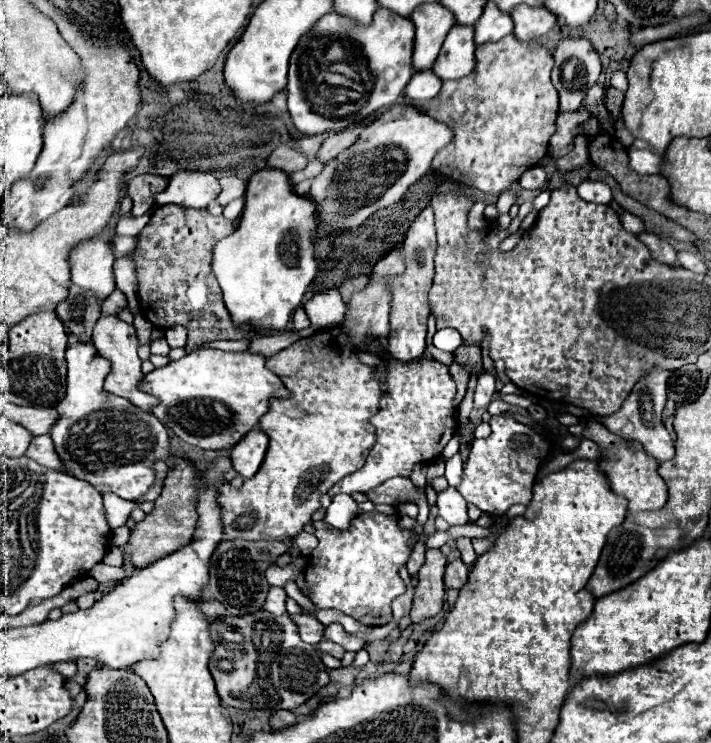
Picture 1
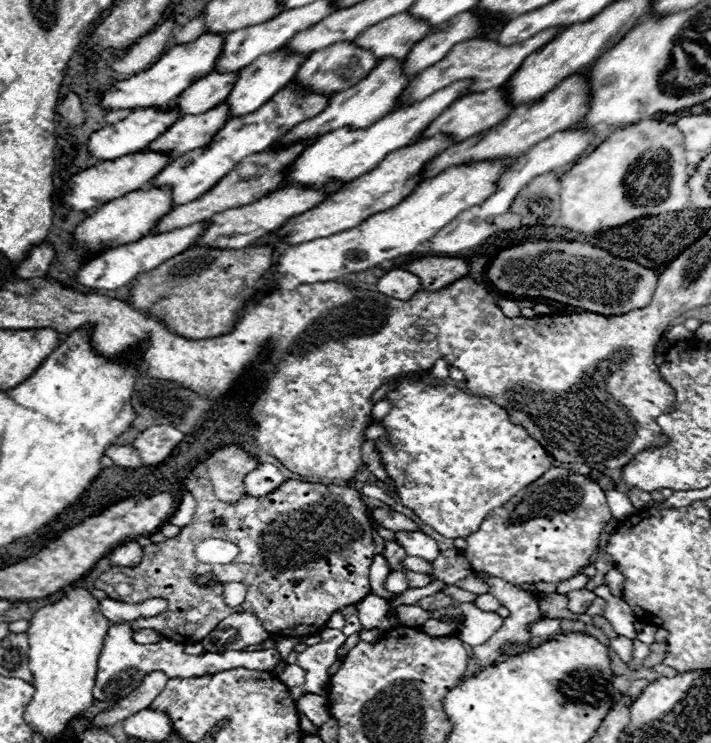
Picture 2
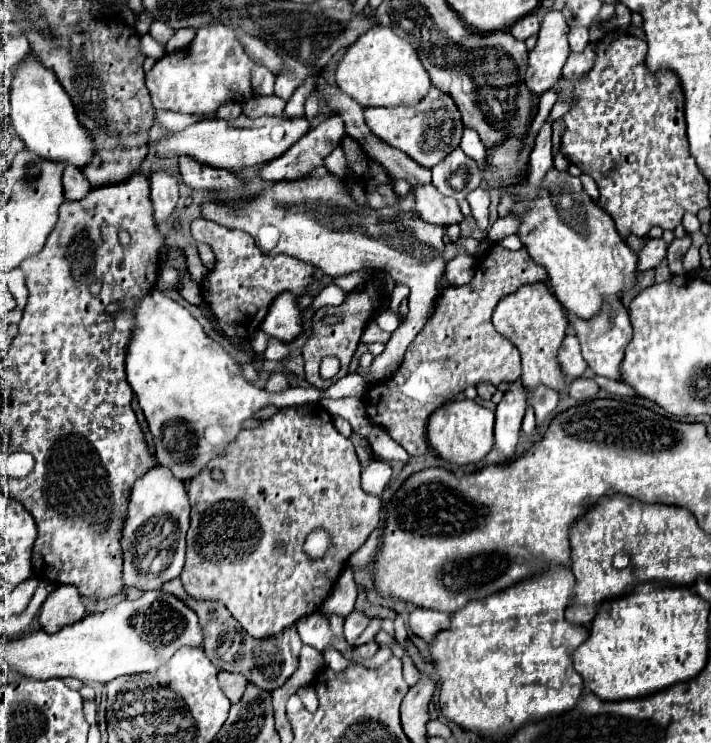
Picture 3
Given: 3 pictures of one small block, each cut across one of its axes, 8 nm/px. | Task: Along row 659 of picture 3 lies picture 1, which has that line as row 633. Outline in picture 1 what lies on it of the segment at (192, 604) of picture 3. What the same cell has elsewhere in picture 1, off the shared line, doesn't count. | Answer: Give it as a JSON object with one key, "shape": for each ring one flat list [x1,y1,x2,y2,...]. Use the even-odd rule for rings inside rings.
{"shape":[[266,610,244,616,224,614,210,622,210,638,214,652,208,668,224,706,268,712,292,710,330,682,318,650,300,640,298,624,288,614,274,616]]}

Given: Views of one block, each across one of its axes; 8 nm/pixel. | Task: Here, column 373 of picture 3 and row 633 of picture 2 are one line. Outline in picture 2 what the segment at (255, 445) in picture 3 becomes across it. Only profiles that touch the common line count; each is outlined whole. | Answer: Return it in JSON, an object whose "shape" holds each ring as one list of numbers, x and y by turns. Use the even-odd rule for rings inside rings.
{"shape":[[476,572,476,576,482,578,482,580,488,584,488,592,490,592,502,606,506,606,506,608,510,610,510,616,504,620,502,628,500,628,494,636,492,636,488,642,484,642,484,644,472,648,472,656,476,658,478,666,480,666,480,668,494,666,496,662,502,662,502,660,504,660,512,650,516,650,516,648,520,648,520,650,532,650,532,646,538,644,538,638,534,638,534,636,528,632,528,624,538,622,538,620,542,618,542,616,540,616,540,606,538,606,536,594,526,592,526,590,522,590,520,586,510,584,510,582,502,580,502,578,490,578,488,574,478,574,478,572]]}

